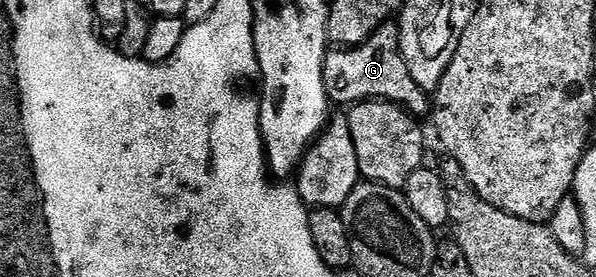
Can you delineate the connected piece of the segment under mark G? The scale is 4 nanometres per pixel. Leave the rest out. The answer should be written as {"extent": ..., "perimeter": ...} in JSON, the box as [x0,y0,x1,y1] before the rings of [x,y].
{"extent":[324,22,432,118],"perimeter":[[[394,22],[382,24],[362,44],[355,48],[335,47],[324,58],[324,86],[326,95],[335,105],[353,106],[361,100],[391,100],[405,108],[415,118],[429,117],[432,112],[431,97],[408,74],[404,54],[400,50],[400,34]]]}

